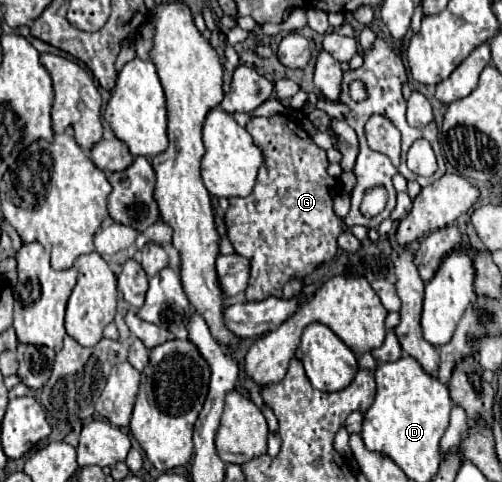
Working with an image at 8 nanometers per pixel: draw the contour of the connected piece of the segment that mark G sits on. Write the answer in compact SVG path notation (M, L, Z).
M275 114L269 118L251 118L247 122L247 132L253 136L255 144L263 150L263 166L259 168L257 184L253 192L245 198L229 198L229 208L225 212L227 236L237 254L251 260L251 278L245 290L247 300L263 300L269 296L283 296L283 286L295 276L311 274L321 262L331 260L337 252L337 236L343 230L343 222L333 212L333 196L339 190L339 180L327 174L325 150L315 146L311 136L303 126L285 116Z

